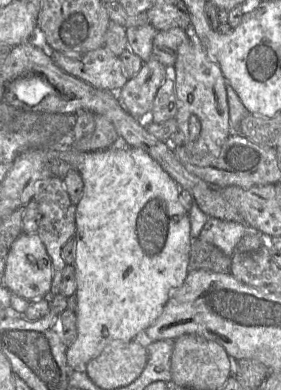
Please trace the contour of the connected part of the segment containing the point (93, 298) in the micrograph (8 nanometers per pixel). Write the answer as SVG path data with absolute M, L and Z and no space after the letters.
M131 146L109 147L105 150L81 154L82 161L79 163L77 171L82 176L84 188L82 198L76 205L76 257L74 261L77 285L77 308L75 310L77 338L67 347L66 360L71 370L85 372L87 363L97 357L108 344L118 340L123 342L133 341L135 337L143 335L143 332L156 322L172 293L179 289L187 278L190 271L189 256L193 238L191 237L189 214L180 202L181 188L145 150Z

